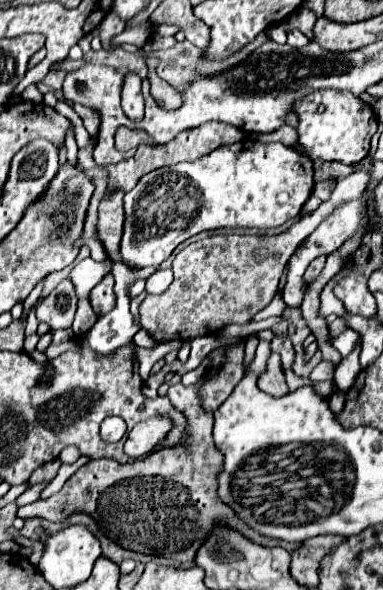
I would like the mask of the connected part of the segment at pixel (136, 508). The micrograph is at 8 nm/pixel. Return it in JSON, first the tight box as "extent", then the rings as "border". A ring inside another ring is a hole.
{"extent":[18,384,300,562],"border":[[[174,384],[168,390],[172,406],[186,418],[186,438],[178,446],[156,448],[146,458],[138,462],[120,464],[112,458],[100,458],[86,462],[64,488],[50,496],[48,500],[36,500],[18,510],[20,518],[46,518],[50,522],[64,522],[74,512],[90,514],[100,530],[118,546],[140,552],[164,556],[174,562],[194,562],[200,546],[208,540],[216,526],[228,526],[238,530],[242,536],[260,546],[282,546],[288,552],[300,548],[300,544],[290,544],[282,540],[272,540],[248,530],[236,514],[220,502],[216,494],[216,474],[222,466],[222,454],[212,442],[214,418],[210,412],[202,410],[198,400],[198,384],[182,386]],[[142,476],[164,476],[164,478],[142,478]]]}

